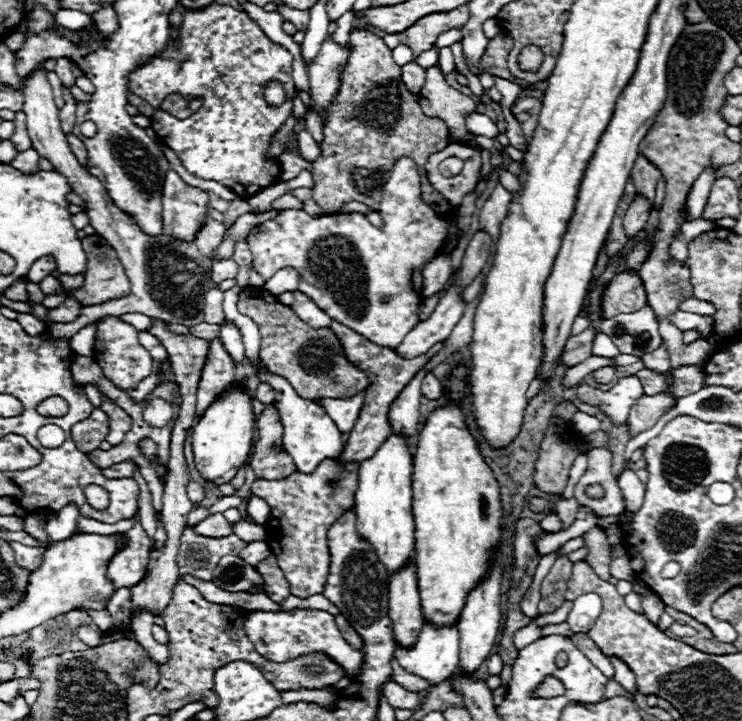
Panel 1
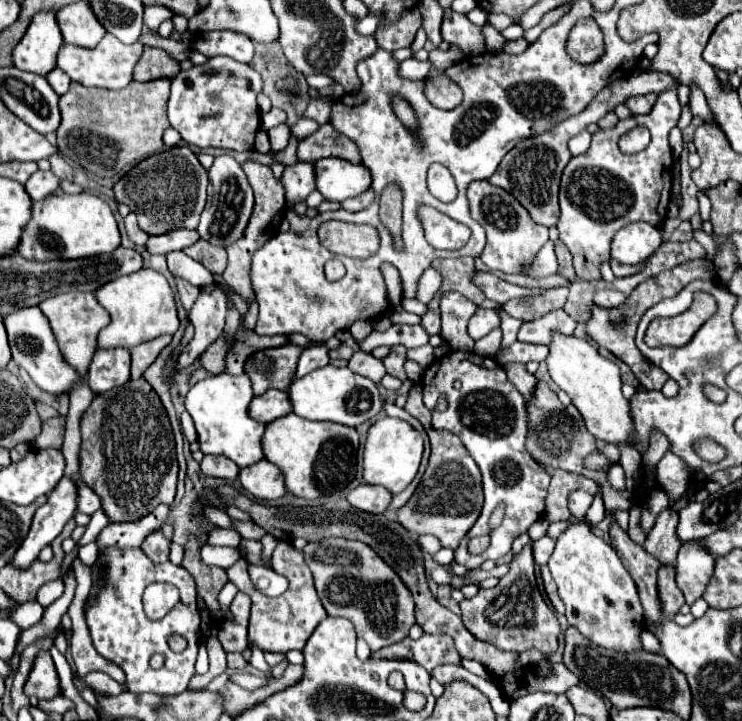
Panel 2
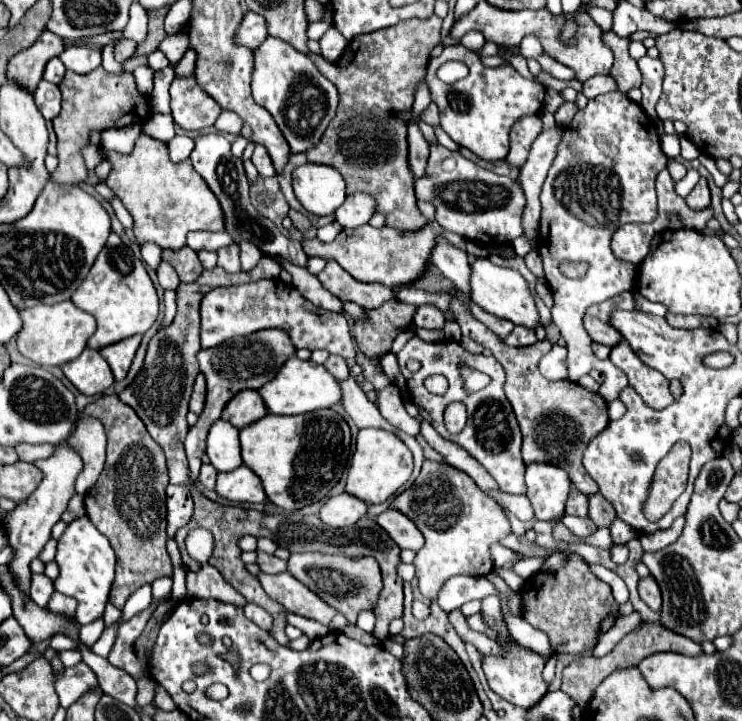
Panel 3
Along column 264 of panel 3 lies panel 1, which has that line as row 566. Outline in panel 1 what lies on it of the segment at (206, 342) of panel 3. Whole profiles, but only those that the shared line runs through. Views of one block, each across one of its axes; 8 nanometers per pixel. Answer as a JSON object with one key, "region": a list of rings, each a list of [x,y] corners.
{"region":[[[324,460],[324,464],[320,464],[320,468],[316,468],[316,472],[312,472],[312,474],[294,472],[292,476],[288,476],[284,480],[262,480],[260,478],[252,486],[252,494],[264,498],[270,506],[270,518],[266,522],[268,544],[270,544],[272,554],[278,560],[278,566],[284,572],[284,578],[290,584],[290,592],[298,598],[308,598],[308,596],[324,592],[326,578],[328,578],[328,568],[330,568],[330,550],[328,550],[326,532],[346,510],[354,508],[358,468],[360,468],[360,464],[340,466],[334,460]]]}

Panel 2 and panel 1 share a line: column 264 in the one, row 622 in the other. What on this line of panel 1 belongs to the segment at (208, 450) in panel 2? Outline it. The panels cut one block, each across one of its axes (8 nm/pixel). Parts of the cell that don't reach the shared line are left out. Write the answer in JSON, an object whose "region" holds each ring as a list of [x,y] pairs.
{"region":[[[424,622],[422,632],[418,636],[418,642],[412,648],[396,648],[394,658],[400,662],[400,666],[406,668],[406,672],[416,674],[424,680],[428,680],[432,686],[444,684],[450,680],[450,676],[458,670],[458,626],[450,626],[450,628],[434,628],[432,624]]]}

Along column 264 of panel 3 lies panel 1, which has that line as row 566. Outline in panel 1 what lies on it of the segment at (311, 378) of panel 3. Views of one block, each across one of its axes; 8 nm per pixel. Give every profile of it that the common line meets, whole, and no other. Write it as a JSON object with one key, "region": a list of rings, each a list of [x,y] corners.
{"region":[[[392,434],[376,454],[360,464],[358,490],[354,496],[356,530],[370,542],[388,574],[398,572],[414,554],[414,518],[412,518],[412,452],[404,438]]]}

